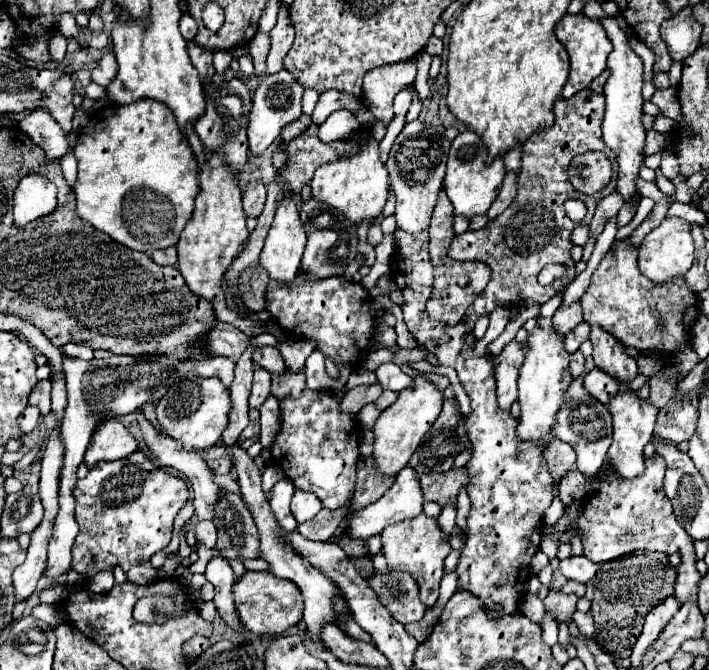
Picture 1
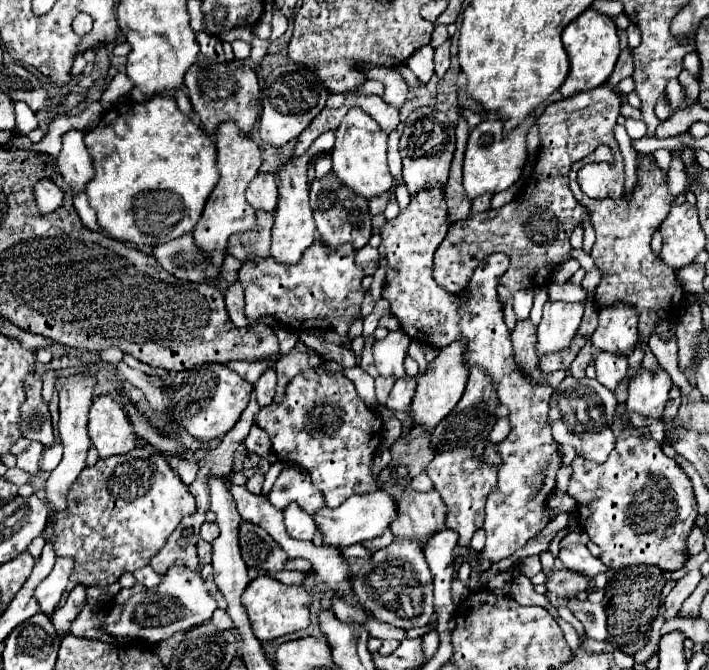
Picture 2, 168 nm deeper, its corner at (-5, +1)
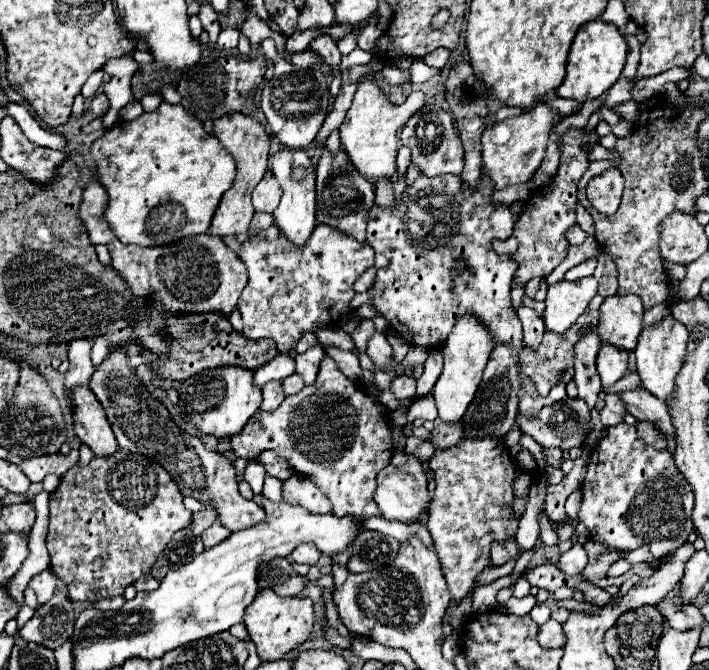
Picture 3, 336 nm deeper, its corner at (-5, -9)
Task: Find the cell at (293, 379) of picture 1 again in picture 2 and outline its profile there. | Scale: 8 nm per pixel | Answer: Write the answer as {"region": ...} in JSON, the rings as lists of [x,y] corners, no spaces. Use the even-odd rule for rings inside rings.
{"region":[[[291,350],[287,356],[281,356],[281,360],[275,364],[275,372],[277,372],[277,376],[293,378],[299,372],[303,372],[305,368],[315,368],[317,364],[321,364],[321,358],[317,354]]]}

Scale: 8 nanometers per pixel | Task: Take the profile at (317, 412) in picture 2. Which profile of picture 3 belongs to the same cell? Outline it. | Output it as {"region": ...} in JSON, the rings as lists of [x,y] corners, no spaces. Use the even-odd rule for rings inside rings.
{"region":[[[325,356],[317,380],[299,394],[287,396],[277,410],[255,412],[247,426],[231,438],[231,450],[245,460],[255,460],[261,452],[273,450],[329,496],[335,516],[373,516],[381,514],[373,502],[375,478],[393,456],[387,420],[387,408],[349,380],[333,358]]]}

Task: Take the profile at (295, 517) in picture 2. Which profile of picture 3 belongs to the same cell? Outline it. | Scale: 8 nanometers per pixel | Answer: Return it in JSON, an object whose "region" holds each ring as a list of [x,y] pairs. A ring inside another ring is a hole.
{"region":[[[307,542],[307,544],[301,544],[299,548],[295,548],[295,550],[289,554],[291,560],[295,560],[297,564],[307,564],[307,566],[317,564],[319,556],[321,556],[321,552],[317,552],[317,546],[315,546],[315,544],[309,544],[309,542]]]}

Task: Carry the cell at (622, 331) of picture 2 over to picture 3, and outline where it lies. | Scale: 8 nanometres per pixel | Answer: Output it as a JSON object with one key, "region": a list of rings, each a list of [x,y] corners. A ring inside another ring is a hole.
{"region":[[[609,296],[601,304],[601,320],[597,334],[603,342],[635,350],[643,330],[643,304],[639,296]]]}

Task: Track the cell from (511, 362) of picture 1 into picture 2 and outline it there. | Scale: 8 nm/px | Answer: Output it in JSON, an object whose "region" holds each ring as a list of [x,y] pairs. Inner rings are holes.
{"region":[[[531,320],[517,322],[515,330],[511,332],[511,342],[513,342],[513,352],[515,352],[515,364],[521,370],[523,376],[531,376],[533,370],[539,366],[537,356],[535,356],[535,326]]]}

